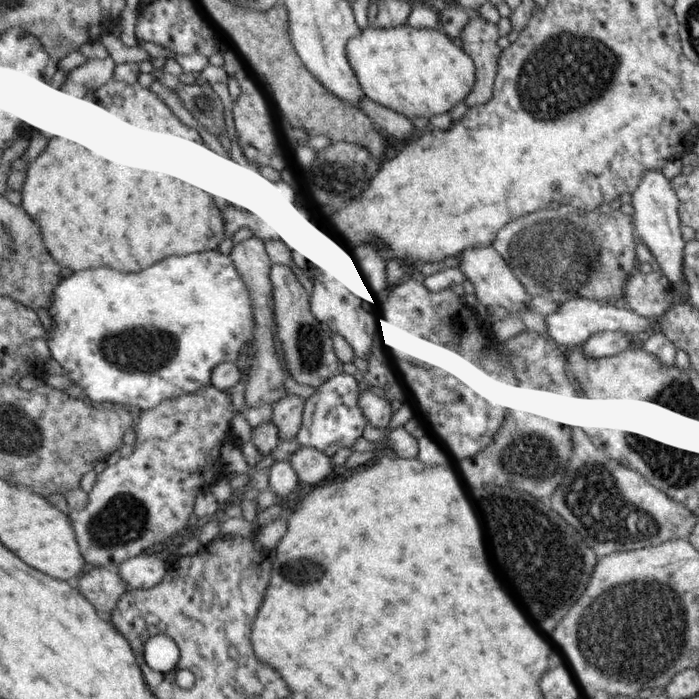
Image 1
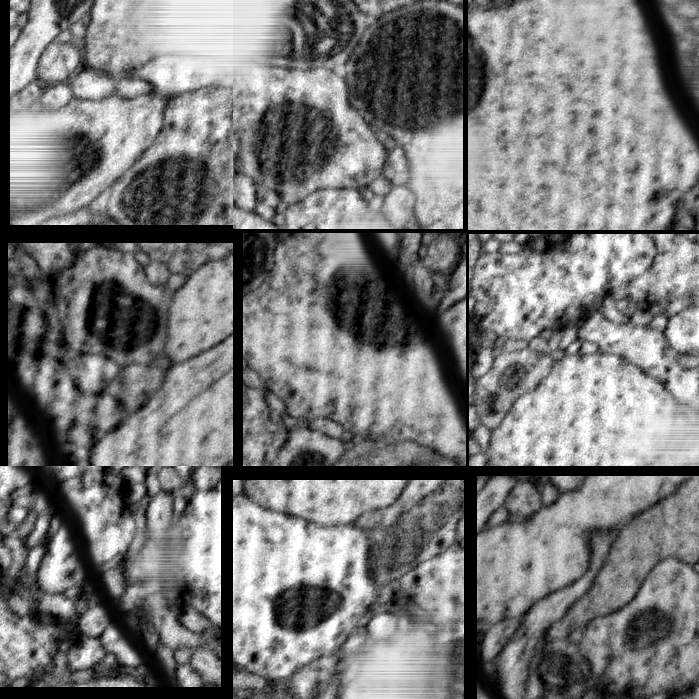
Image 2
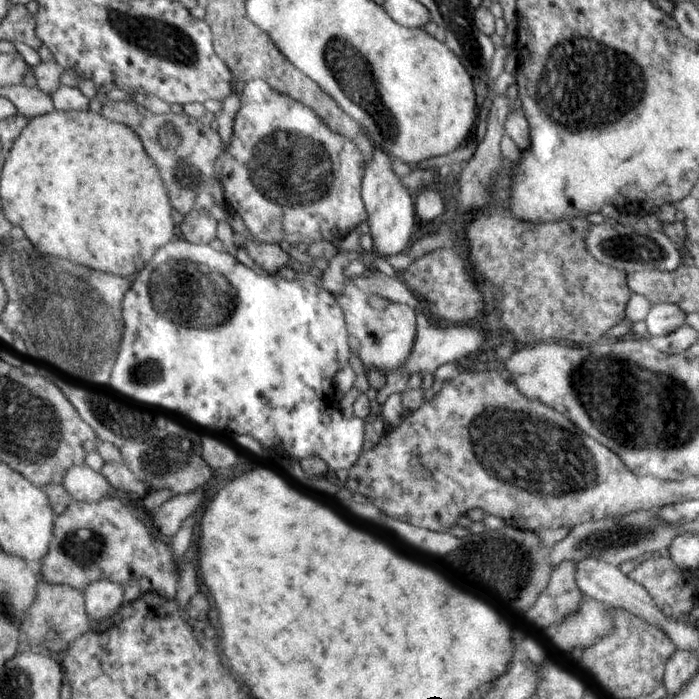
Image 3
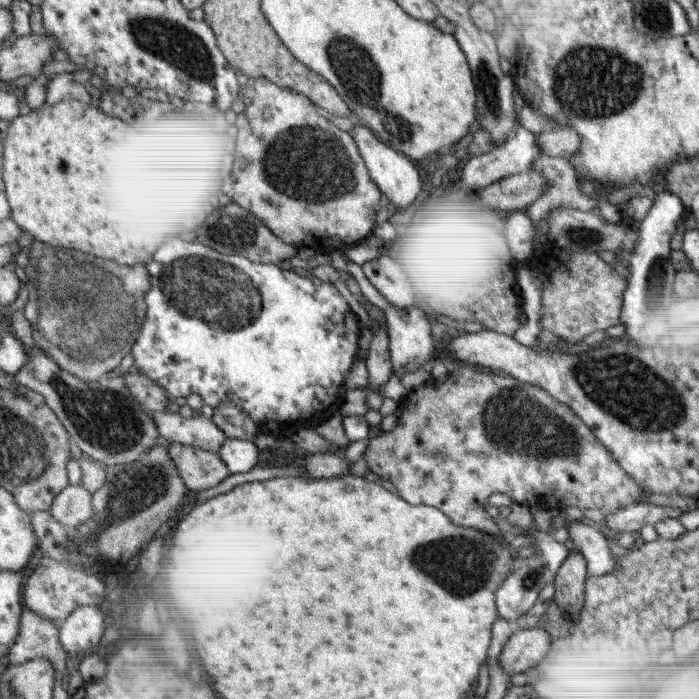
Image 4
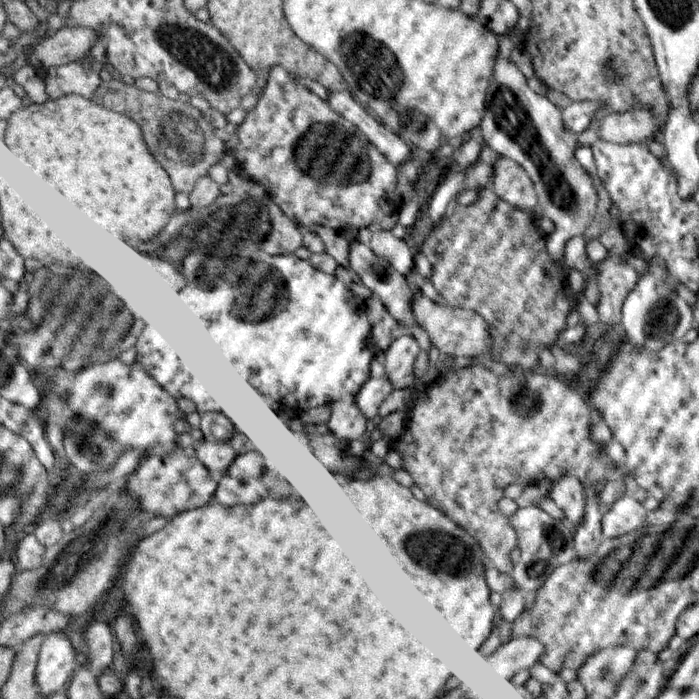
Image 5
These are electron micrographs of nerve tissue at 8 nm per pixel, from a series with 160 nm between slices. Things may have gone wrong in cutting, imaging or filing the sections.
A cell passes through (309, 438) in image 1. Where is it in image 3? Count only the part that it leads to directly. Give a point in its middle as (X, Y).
(200, 333)

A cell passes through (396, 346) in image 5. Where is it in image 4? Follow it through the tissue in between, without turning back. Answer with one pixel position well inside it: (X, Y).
(409, 334)

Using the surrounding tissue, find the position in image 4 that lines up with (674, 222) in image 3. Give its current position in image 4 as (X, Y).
(677, 217)

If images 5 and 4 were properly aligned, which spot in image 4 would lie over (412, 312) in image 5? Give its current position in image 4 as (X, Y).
(399, 324)

